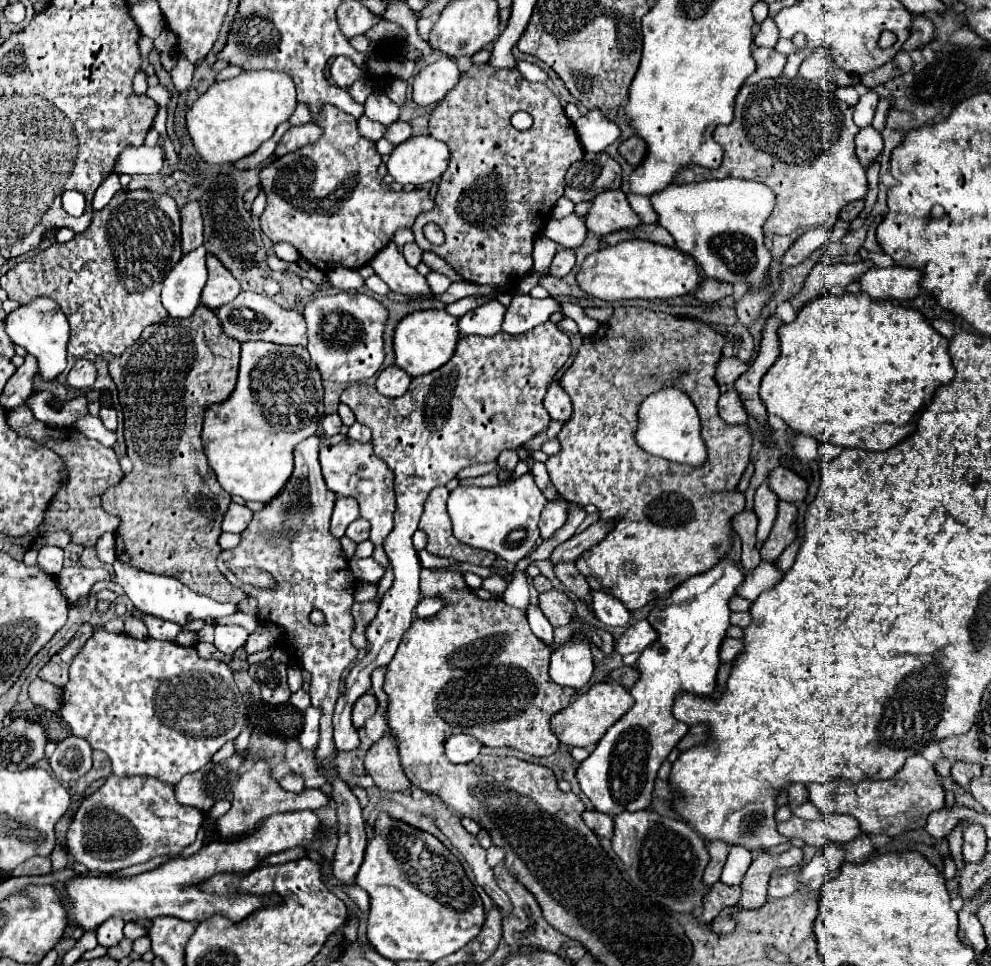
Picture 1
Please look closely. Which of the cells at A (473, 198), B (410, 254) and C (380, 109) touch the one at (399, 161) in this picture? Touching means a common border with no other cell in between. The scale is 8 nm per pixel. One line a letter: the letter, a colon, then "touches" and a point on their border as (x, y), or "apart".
A: touches (447, 148)
B: apart
C: apart

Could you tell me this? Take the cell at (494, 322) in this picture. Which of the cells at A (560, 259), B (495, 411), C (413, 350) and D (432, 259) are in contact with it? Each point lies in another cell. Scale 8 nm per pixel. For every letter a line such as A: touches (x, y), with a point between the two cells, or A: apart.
A: apart
B: touches (480, 335)
C: touches (457, 327)
D: apart

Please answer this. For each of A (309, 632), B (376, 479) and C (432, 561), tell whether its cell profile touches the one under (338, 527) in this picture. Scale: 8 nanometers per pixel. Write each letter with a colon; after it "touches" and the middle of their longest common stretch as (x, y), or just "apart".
A: touches (330, 520)
B: touches (354, 499)
C: apart

